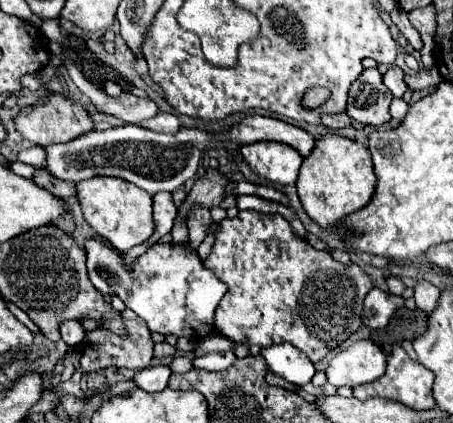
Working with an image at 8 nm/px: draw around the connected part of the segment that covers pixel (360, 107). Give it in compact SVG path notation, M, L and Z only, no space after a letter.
M365 69L349 89L347 115L363 125L381 127L391 121L391 101L393 95L383 85L383 75L377 69Z

